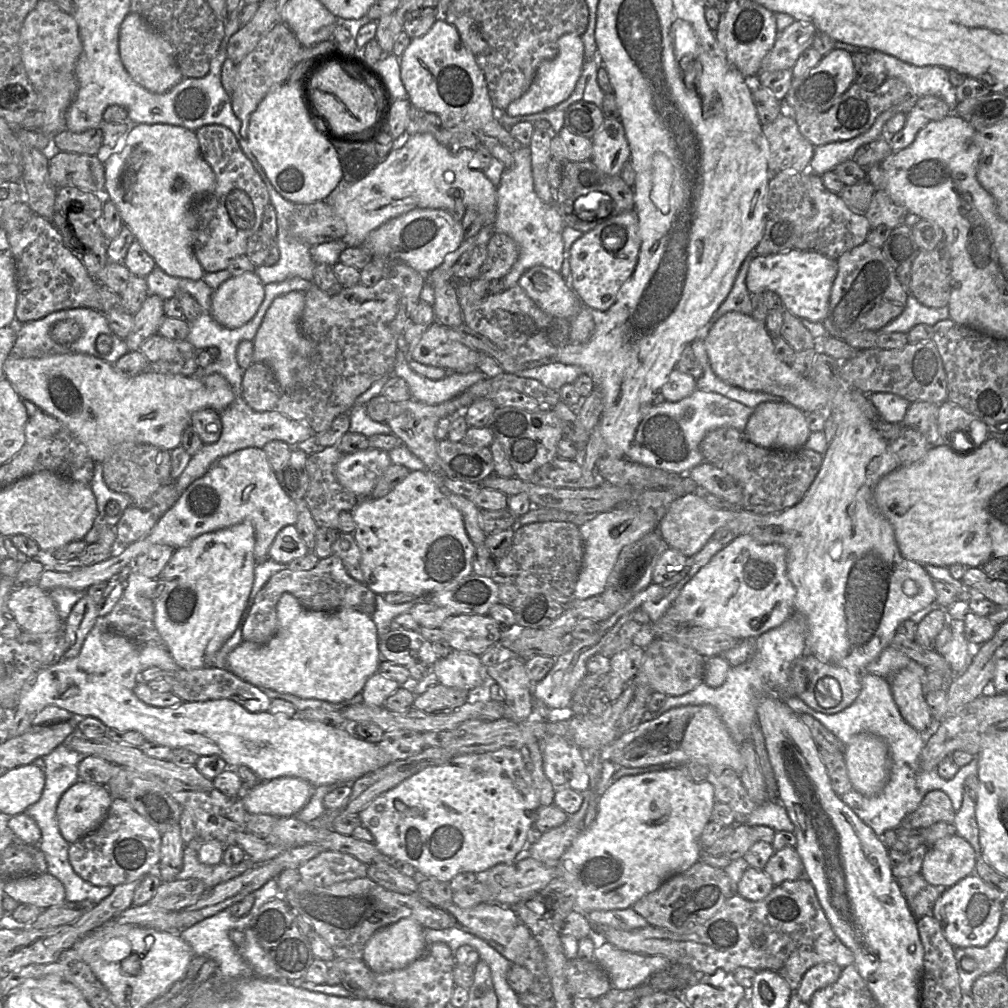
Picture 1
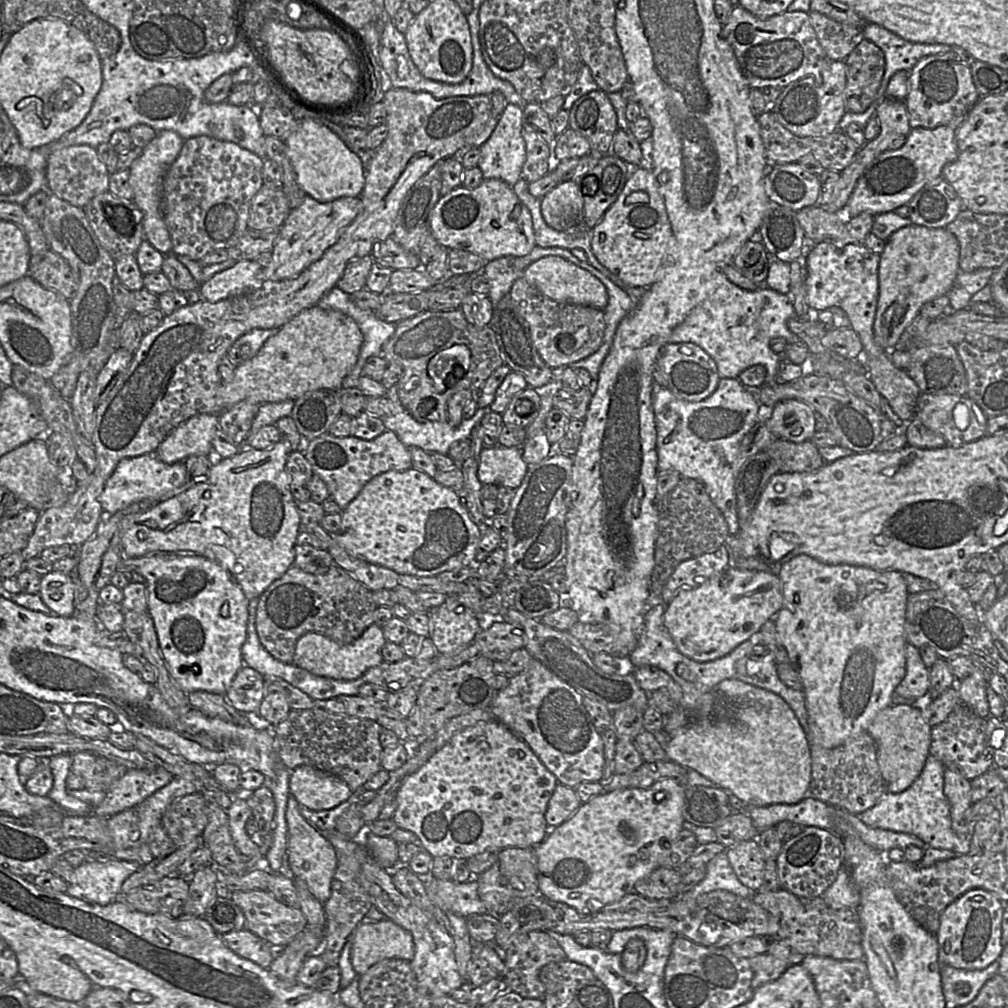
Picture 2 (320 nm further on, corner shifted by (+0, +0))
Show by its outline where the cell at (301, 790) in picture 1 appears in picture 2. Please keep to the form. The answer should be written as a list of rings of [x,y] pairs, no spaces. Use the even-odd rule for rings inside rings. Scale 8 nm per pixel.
[[[309,765],[291,770],[289,790],[300,806],[311,810],[333,808],[352,795],[351,789],[341,778]]]

